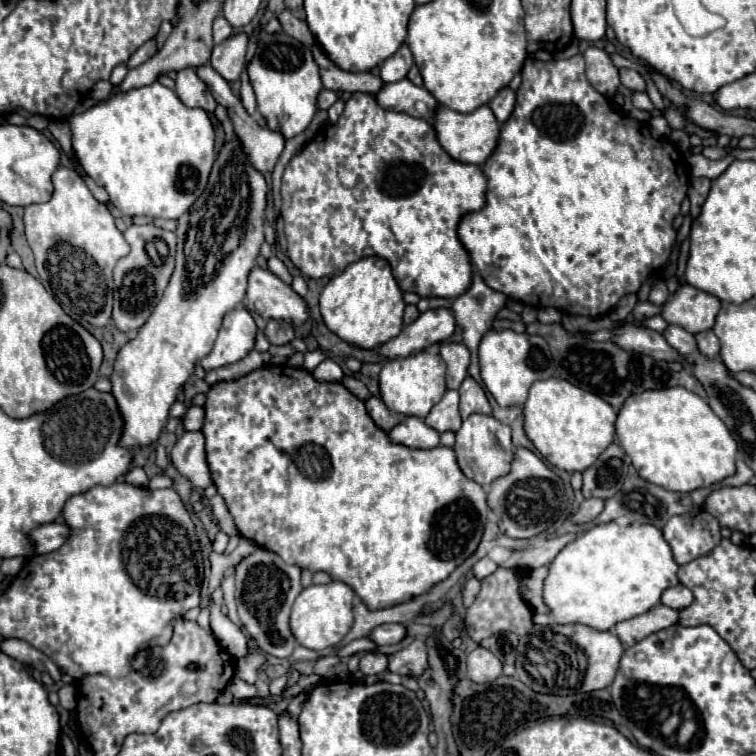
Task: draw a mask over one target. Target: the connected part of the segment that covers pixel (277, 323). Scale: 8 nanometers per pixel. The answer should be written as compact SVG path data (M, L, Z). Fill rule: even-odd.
M269 320L265 334L271 344L287 344L295 338L295 330L287 320Z

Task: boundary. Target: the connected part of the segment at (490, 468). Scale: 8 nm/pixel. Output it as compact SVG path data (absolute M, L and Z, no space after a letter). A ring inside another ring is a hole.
M473 414L467 420L463 420L463 426L457 430L457 442L453 446L457 454L457 462L461 472L481 484L483 488L495 482L501 476L507 476L513 462L513 444L511 444L511 428L503 422L499 422L493 416L485 414Z

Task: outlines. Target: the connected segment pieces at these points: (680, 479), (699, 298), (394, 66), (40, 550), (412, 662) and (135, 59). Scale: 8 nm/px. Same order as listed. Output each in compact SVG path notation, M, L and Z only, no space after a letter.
M683 386L629 396L617 414L615 436L641 478L675 492L707 488L735 472L737 442L731 432L703 398Z
M681 284L677 292L663 304L661 316L667 324L677 324L691 334L713 328L719 312L719 300L689 284Z
M403 44L389 60L383 62L381 66L381 78L383 82L399 82L407 76L409 68L413 66L413 56L407 44Z
M51 522L51 524L43 524L43 526L35 528L31 532L31 540L35 544L37 554L47 554L47 552L57 550L69 538L69 534L71 534L71 530L67 524Z
M423 638L413 640L407 648L389 656L389 672L419 678L429 668L427 646Z
M149 38L149 40L129 58L127 66L129 66L129 68L137 68L137 66L143 64L145 60L149 60L155 52L157 52L157 42L155 42L155 38Z

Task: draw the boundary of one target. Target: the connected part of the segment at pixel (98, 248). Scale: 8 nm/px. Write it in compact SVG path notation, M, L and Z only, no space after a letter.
M59 166L53 172L53 186L55 186L53 198L45 204L25 206L25 216L23 216L25 236L27 236L27 242L33 250L33 254L35 254L37 272L39 272L41 280L45 284L49 284L51 292L55 294L59 304L65 308L65 312L69 316L73 316L73 320L77 320L81 324L87 322L87 324L101 328L111 318L111 304L113 304L111 272L113 272L115 264L123 256L129 254L129 244L125 242L123 234L117 230L109 208L95 200L91 190L85 186L85 182L79 178L79 174L73 168Z

